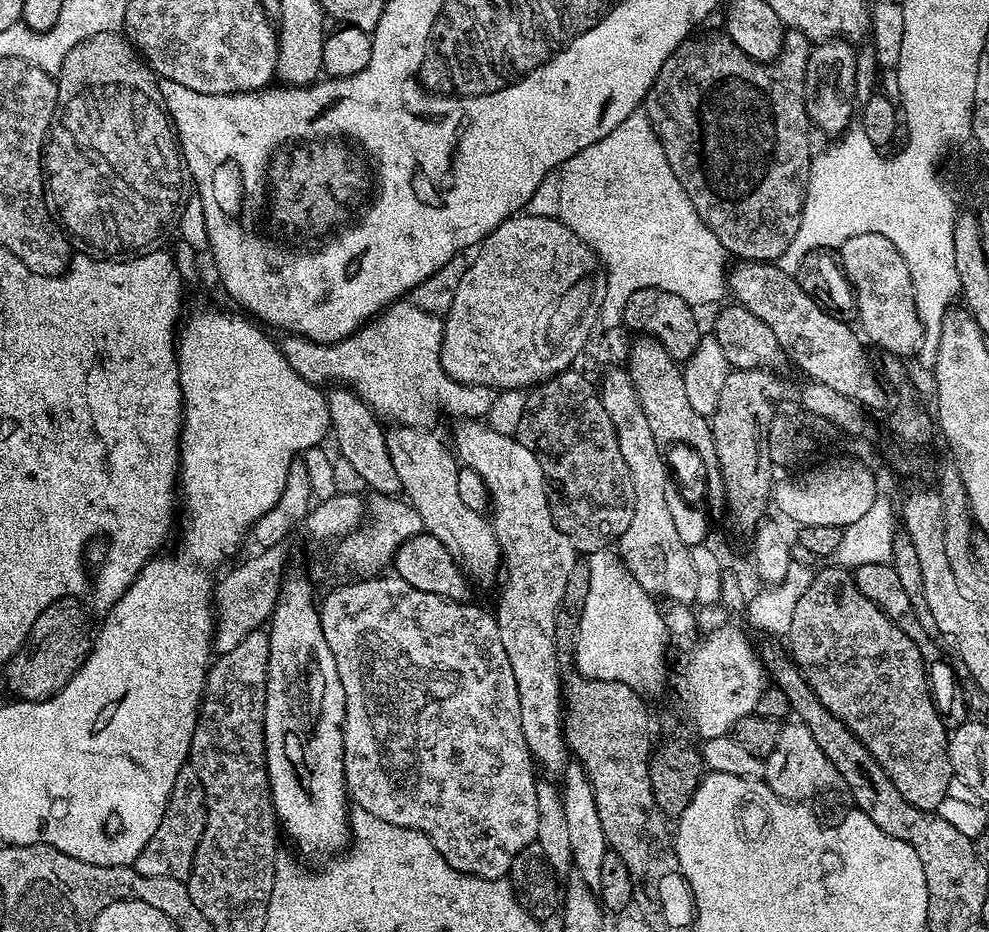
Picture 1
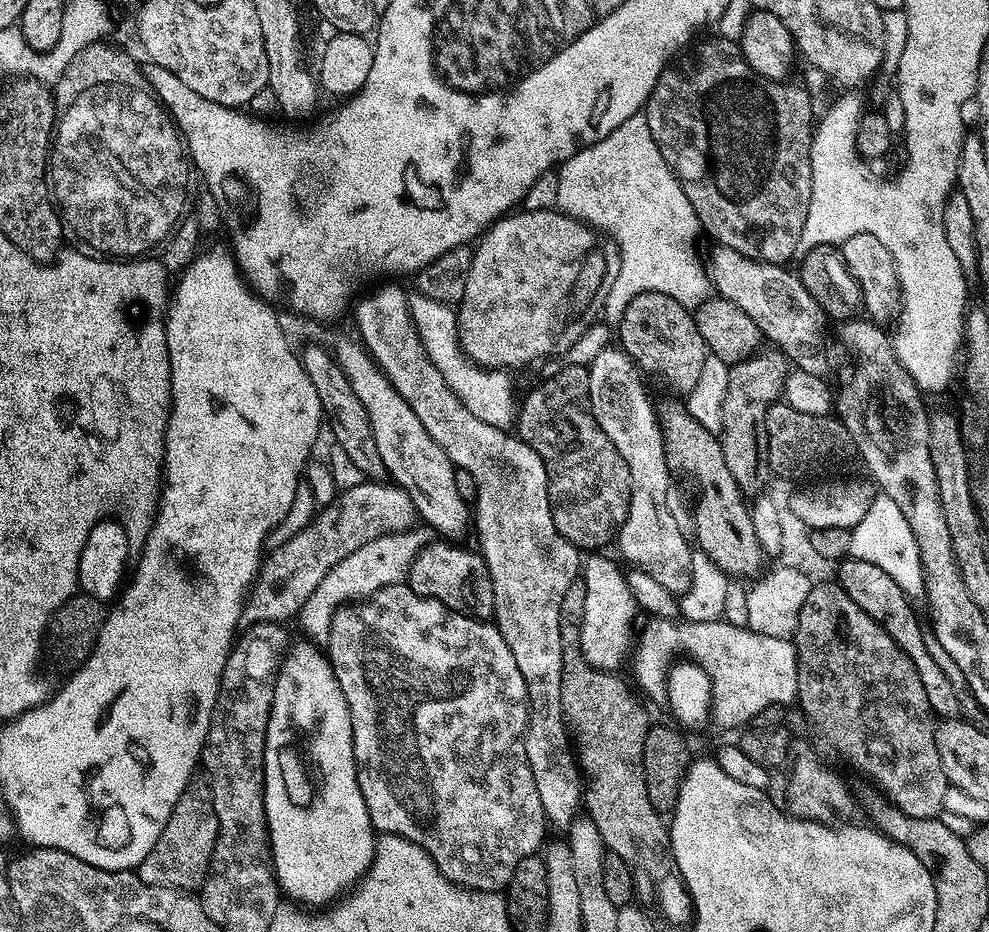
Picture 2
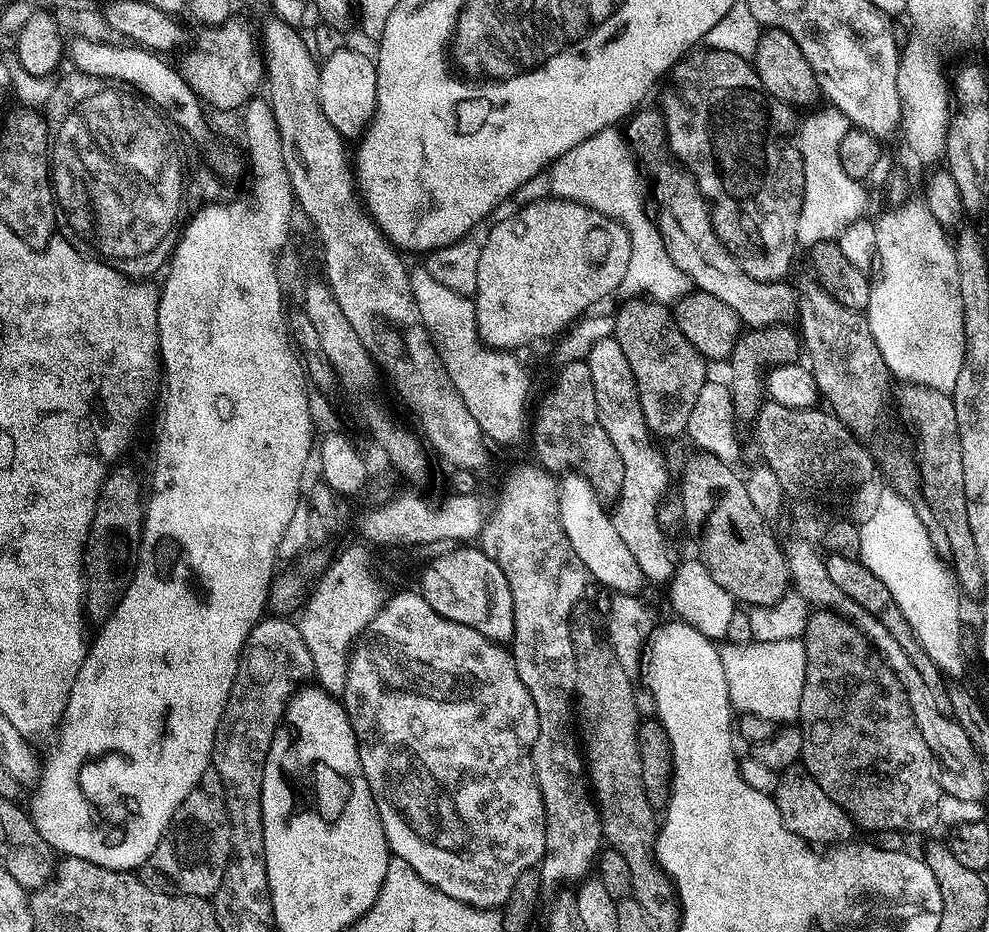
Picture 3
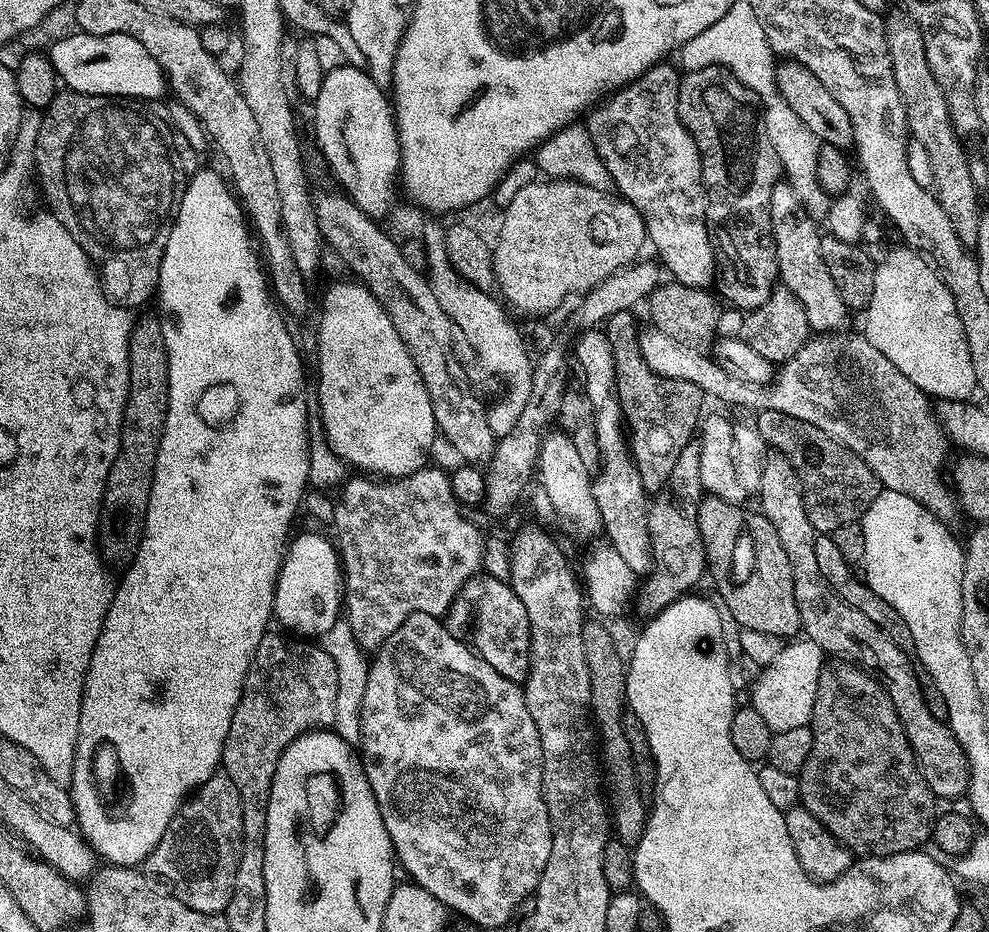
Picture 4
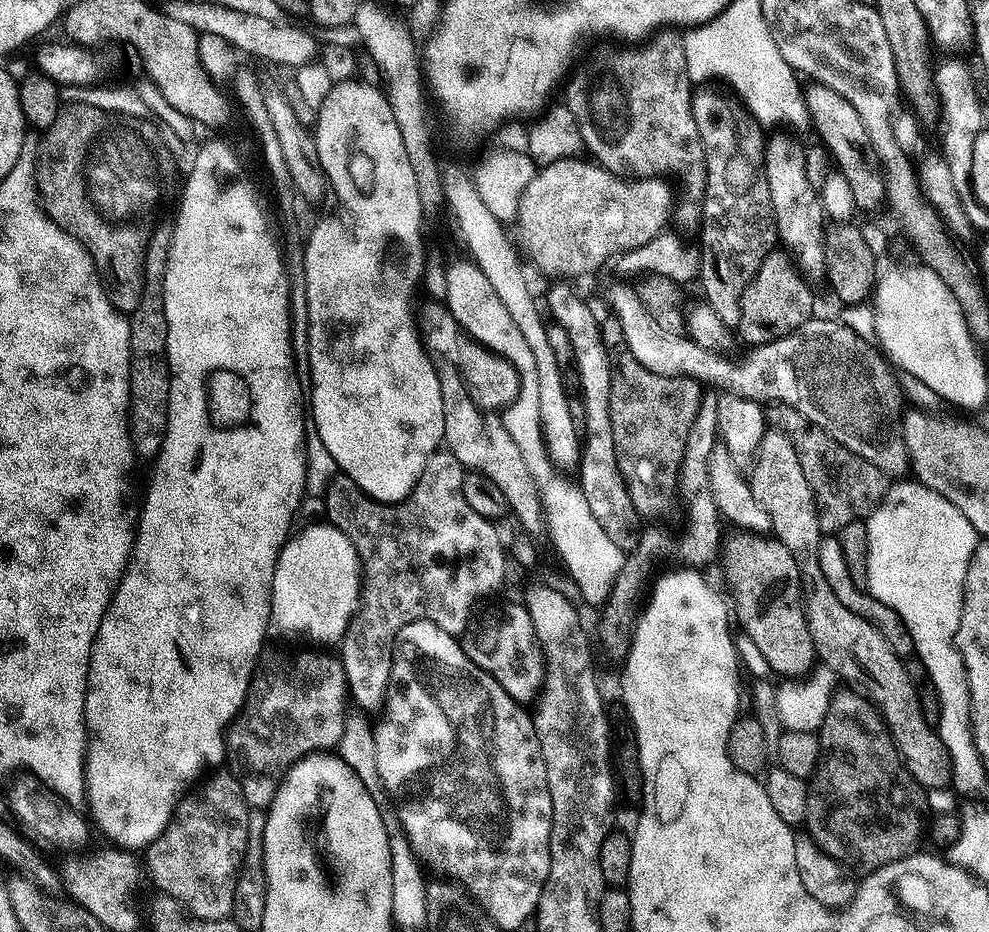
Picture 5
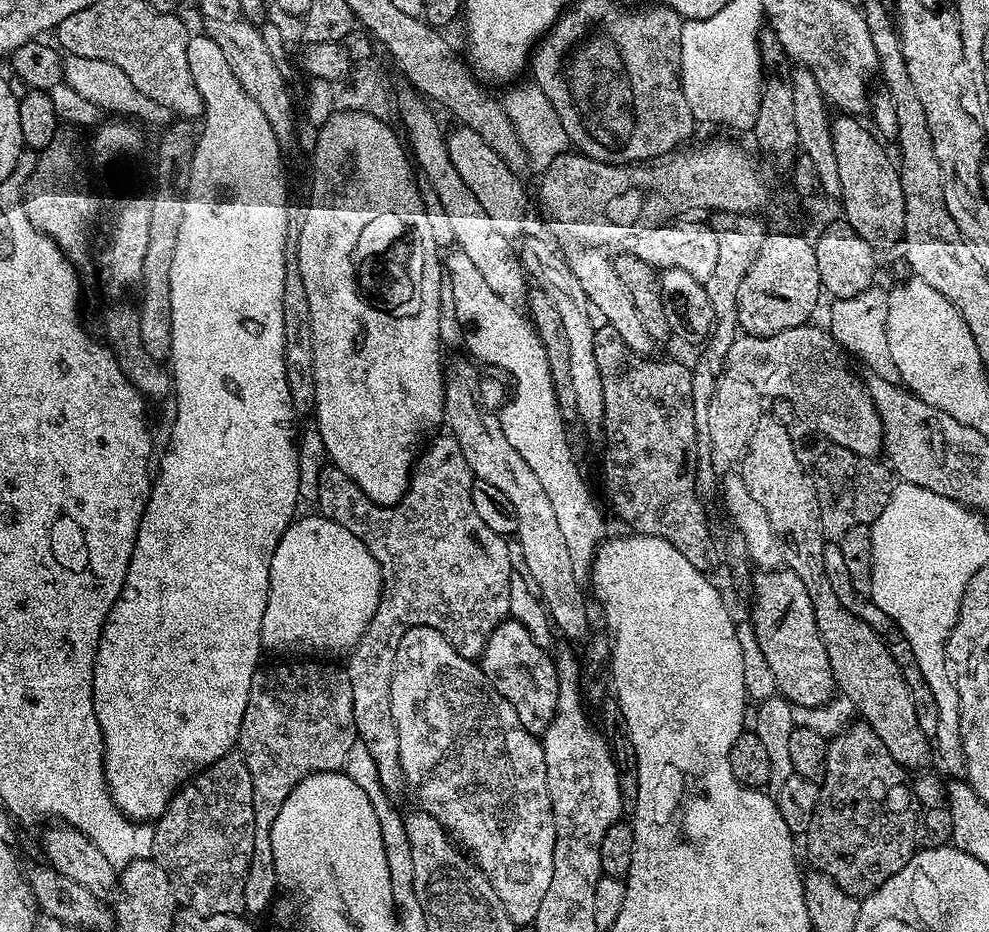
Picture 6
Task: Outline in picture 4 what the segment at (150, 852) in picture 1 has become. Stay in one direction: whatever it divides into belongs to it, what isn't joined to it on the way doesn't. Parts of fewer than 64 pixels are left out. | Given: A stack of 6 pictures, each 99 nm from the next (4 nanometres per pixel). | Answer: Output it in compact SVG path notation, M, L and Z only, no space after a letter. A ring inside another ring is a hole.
M217 770L176 811L170 826L166 826L166 834L162 834L158 846L154 846L154 850L148 856L146 872L149 877L157 876L165 884L163 887L187 907L195 905L195 908L198 909L220 908L224 901L228 900L232 875L238 870L243 845L242 798L238 798L238 786L234 786L234 782L230 782L230 778L225 772Z

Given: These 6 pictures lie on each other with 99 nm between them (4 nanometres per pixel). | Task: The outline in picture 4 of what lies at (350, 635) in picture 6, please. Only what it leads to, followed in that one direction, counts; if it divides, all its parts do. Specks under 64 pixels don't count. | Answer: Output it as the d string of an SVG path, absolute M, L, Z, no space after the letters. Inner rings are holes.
M304 532L300 537L293 539L289 543L285 554L284 562L280 565L280 576L276 580L276 597L272 599L272 607L274 609L275 619L278 621L280 619L279 627L281 629L287 630L289 633L295 634L300 638L322 638L329 630L338 622L339 616L338 612L342 610L342 565L340 563L340 557L338 555L338 548L331 539L328 540L324 536L319 536L316 532Z

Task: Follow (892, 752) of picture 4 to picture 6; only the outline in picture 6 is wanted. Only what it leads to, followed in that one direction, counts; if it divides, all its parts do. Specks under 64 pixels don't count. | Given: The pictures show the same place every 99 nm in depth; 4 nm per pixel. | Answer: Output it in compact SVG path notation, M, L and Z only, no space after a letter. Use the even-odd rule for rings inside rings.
M863 722L849 723L845 731L838 733L828 740L826 770L824 771L824 779L820 784L820 801L814 810L814 818L812 819L811 826L808 827L806 839L808 839L808 856L816 863L815 871L829 876L846 894L857 898L869 896L871 892L878 890L878 886L882 886L882 882L886 882L886 878L898 874L898 870L902 870L902 866L906 866L906 862L910 862L912 855L918 851L918 829L920 827L922 808L916 802L916 794L913 785L910 783L910 776L909 780L908 776L909 773L906 769L898 762L894 762L894 757L890 755L890 750L886 750L882 738L878 738L878 734L874 734L874 730L869 724Z

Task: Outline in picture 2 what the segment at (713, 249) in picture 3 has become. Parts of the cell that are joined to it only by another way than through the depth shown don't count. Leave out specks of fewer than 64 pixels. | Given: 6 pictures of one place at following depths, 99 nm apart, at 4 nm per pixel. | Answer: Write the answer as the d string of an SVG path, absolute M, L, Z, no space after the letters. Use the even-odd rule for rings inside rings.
M716 244L713 249L706 256L706 273L715 295L734 302L738 310L746 310L761 337L779 348L799 371L824 376L828 360L824 357L824 330L820 326L822 313L806 286L802 286L799 275L787 272L788 268L779 264L751 260L724 244Z

